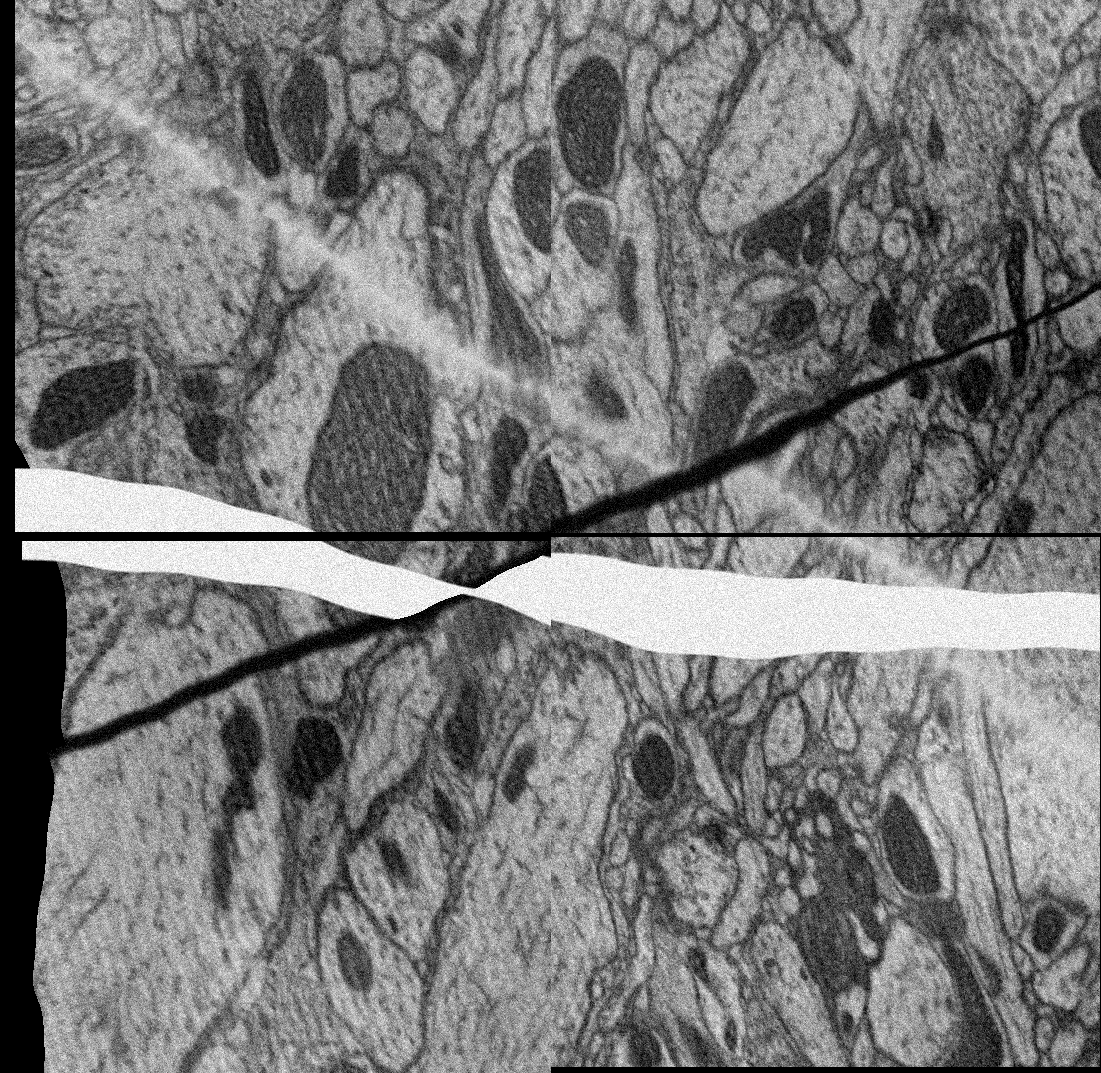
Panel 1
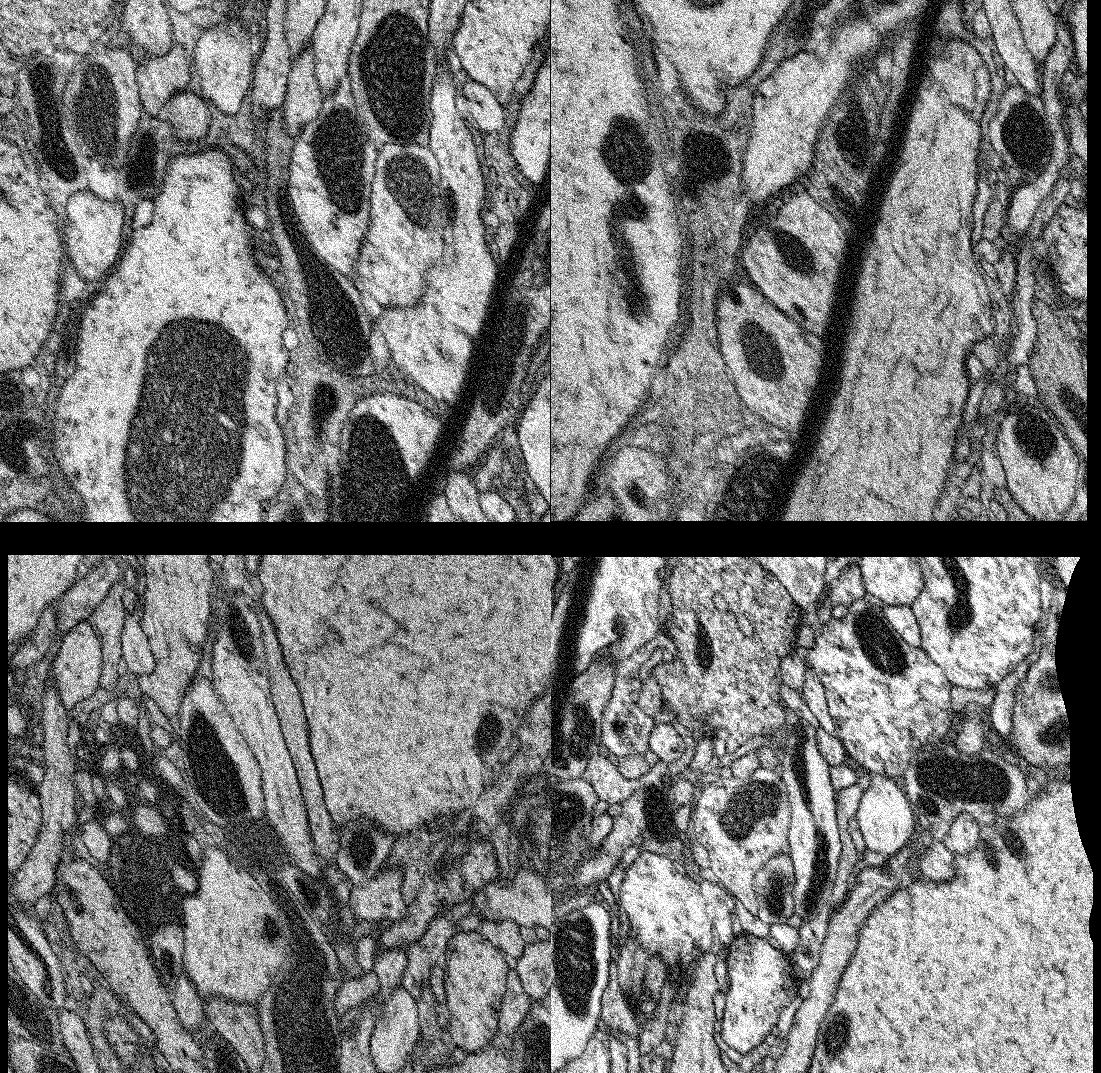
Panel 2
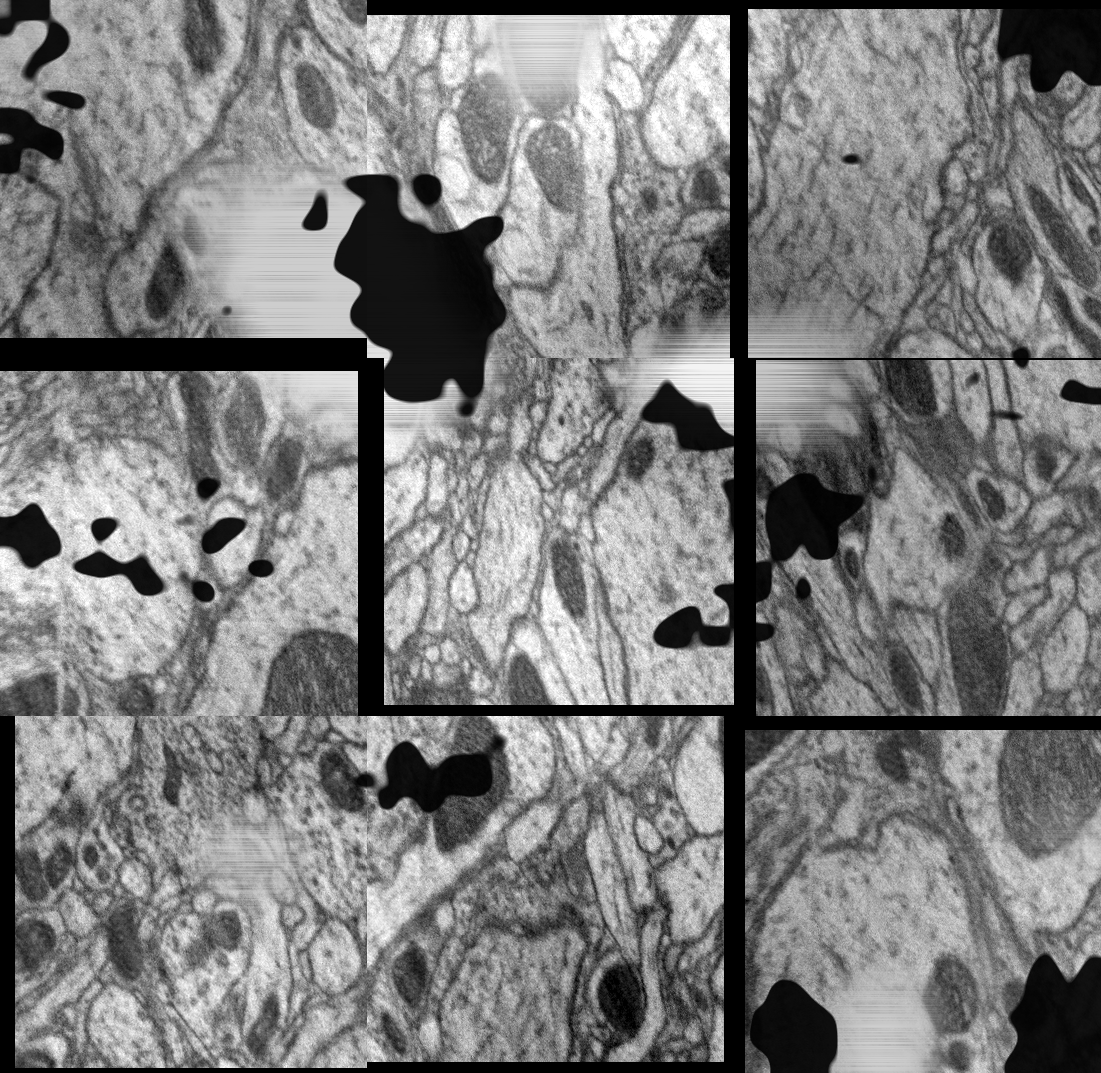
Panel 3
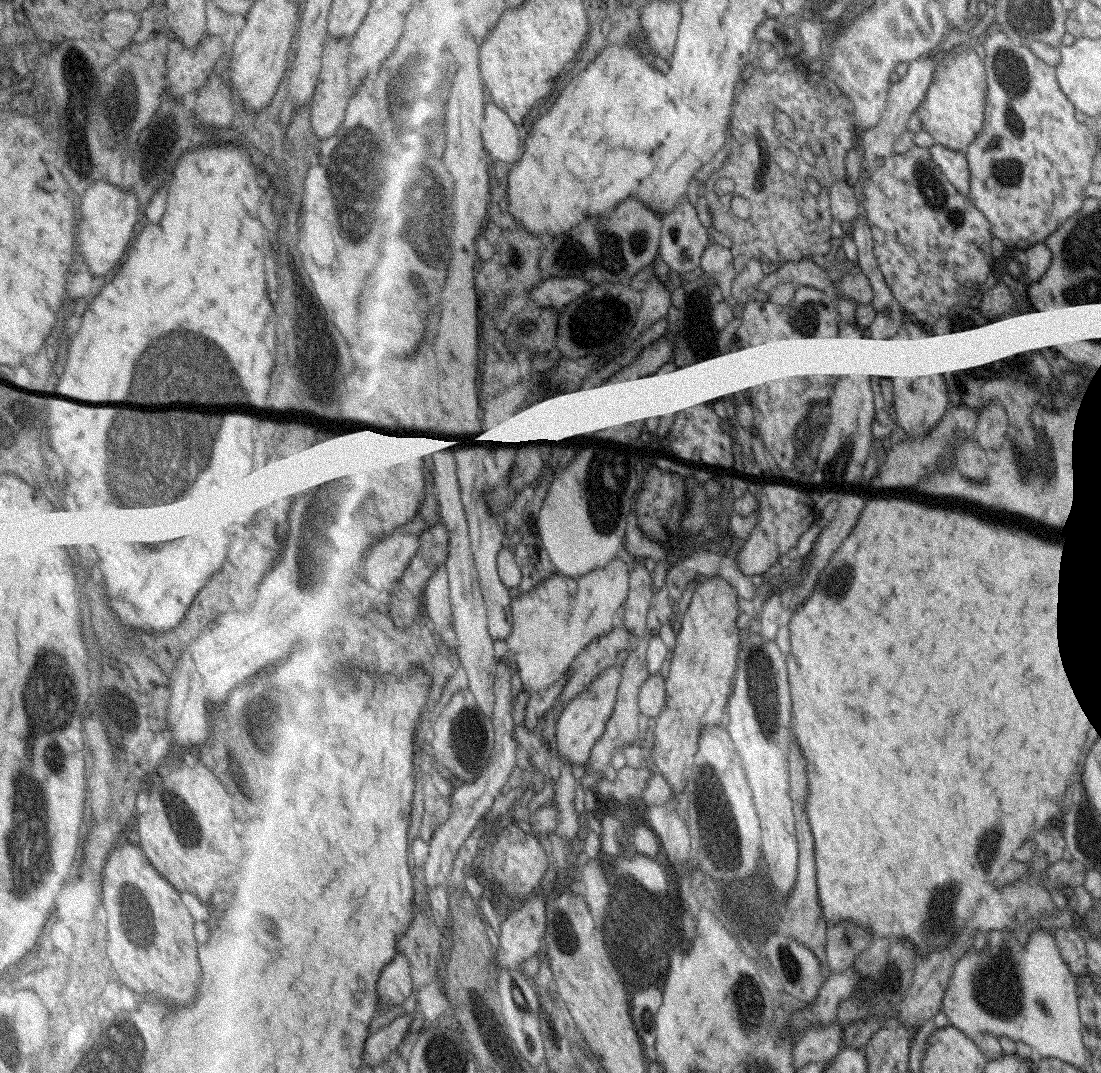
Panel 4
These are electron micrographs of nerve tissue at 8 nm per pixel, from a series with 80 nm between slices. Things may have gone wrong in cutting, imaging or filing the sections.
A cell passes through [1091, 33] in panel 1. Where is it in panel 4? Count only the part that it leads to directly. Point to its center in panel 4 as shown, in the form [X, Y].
[903, 97]

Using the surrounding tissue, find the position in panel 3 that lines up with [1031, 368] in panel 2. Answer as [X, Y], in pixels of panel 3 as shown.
[1007, 174]

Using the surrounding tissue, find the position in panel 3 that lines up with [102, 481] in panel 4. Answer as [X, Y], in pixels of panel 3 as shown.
[1006, 813]

